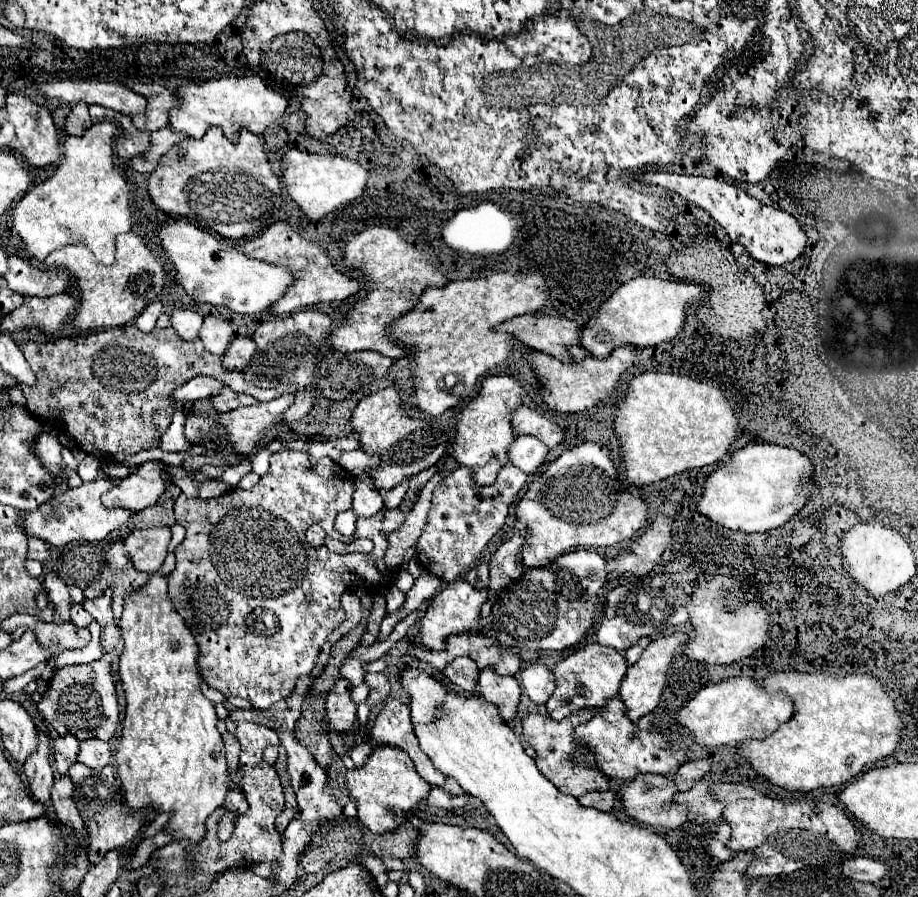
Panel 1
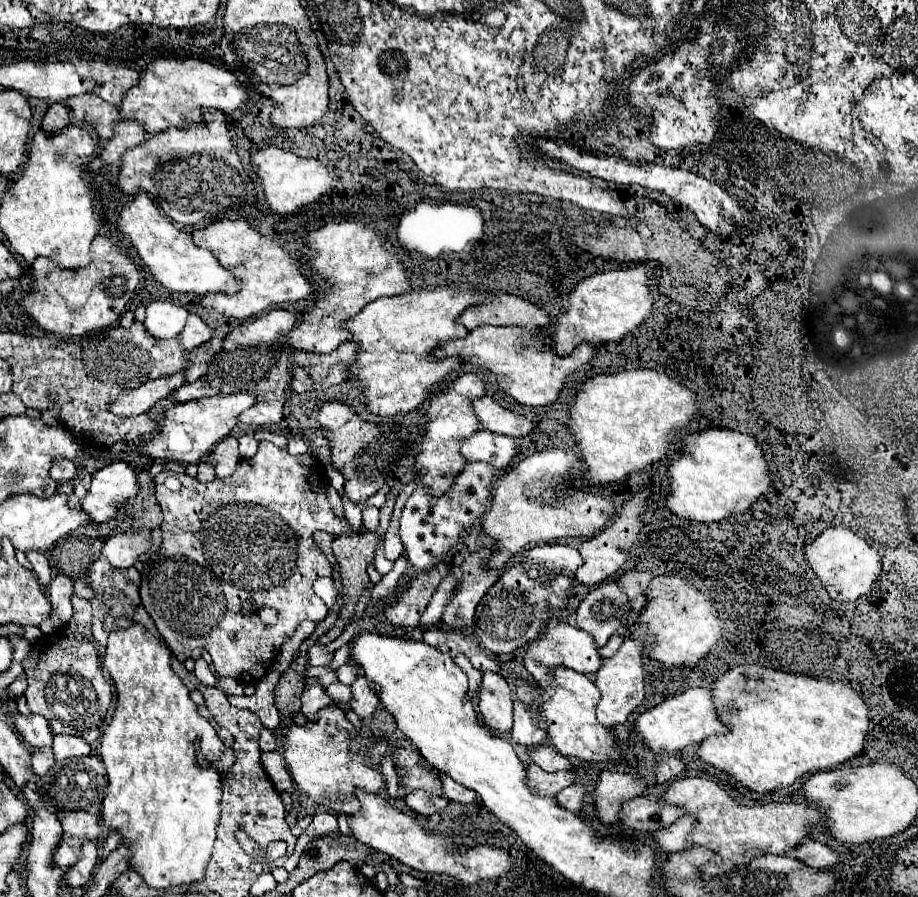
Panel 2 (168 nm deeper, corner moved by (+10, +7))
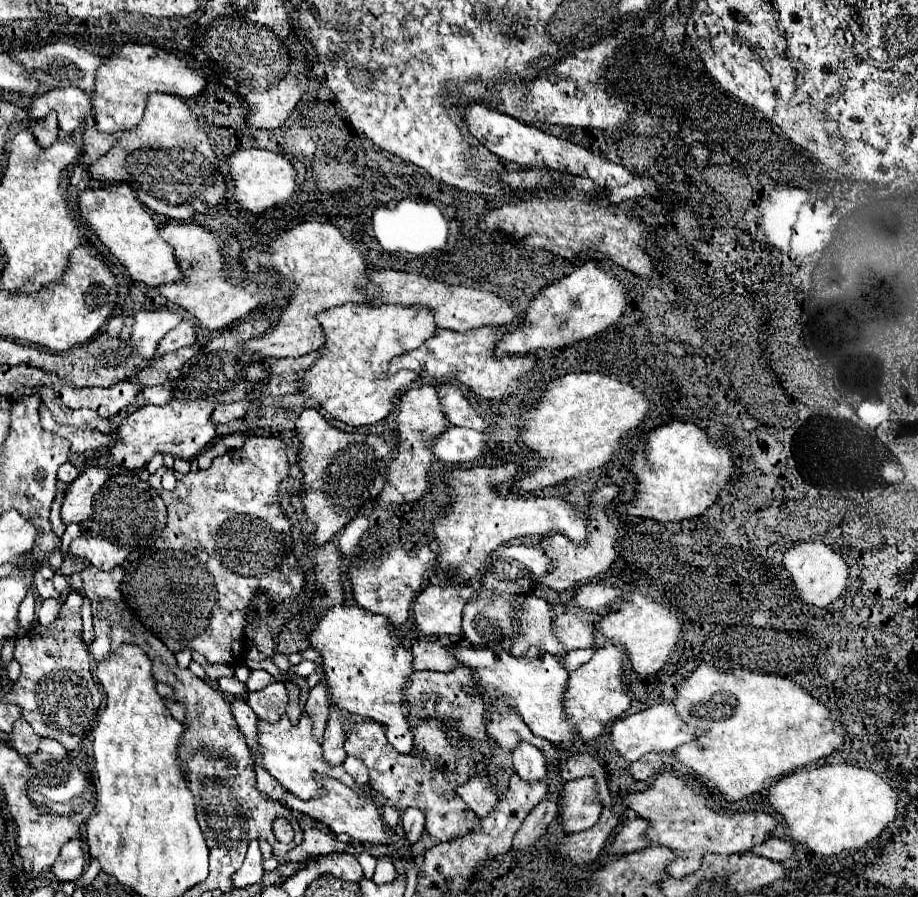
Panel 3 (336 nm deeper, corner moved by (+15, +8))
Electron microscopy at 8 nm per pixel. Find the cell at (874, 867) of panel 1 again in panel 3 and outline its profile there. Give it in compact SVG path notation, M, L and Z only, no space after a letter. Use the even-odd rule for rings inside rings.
M770 837L768 841L764 841L764 845L758 845L756 849L752 849L752 853L762 855L762 857L772 859L772 861L786 861L792 855L796 855L796 849L794 849L792 843L788 843L784 839Z

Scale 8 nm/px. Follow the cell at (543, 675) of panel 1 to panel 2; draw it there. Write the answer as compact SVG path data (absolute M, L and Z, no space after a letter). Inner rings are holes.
M515 700L515 724L511 738L513 742L527 748L535 748L545 742L545 732L531 720L531 710L527 710L527 706L519 700Z

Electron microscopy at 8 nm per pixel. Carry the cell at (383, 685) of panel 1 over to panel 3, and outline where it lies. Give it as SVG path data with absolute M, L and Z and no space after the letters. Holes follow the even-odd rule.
M332 705L330 717L328 717L328 725L326 725L326 731L324 731L322 749L324 749L324 757L326 757L326 761L330 765L342 763L346 759L346 751L344 751L346 721L344 721L344 717L340 713L342 711L336 705Z

